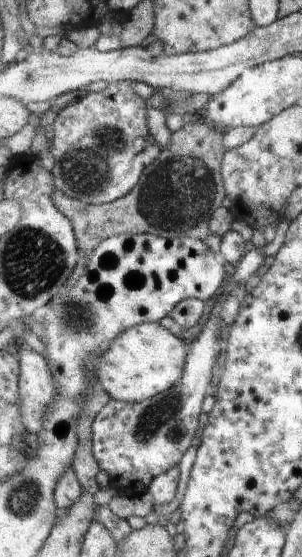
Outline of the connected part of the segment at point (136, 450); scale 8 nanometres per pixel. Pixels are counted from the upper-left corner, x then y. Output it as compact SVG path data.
M252 249L247 252L242 262L240 262L234 276L232 276L232 280L228 282L228 286L226 286L220 300L216 302L208 322L191 344L189 361L186 364L186 372L182 382L172 390L140 403L129 403L113 398L110 404L105 406L104 410L96 418L93 426L94 454L98 458L100 468L109 474L111 487L115 488L119 494L124 494L126 497L144 496L150 490L154 480L161 474L168 472L168 470L172 470L174 466L178 466L182 462L182 458L186 456L186 452L192 448L192 442L194 442L194 438L198 434L198 428L200 428L200 416L204 413L202 405L210 394L207 390L212 386L216 386L219 379L218 358L220 358L220 354L223 351L226 352L225 336L223 336L223 340L220 339L220 334L222 334L220 312L222 312L225 301L236 286L240 284L246 286L250 278L258 274L258 270L264 266L268 256L263 254L262 249Z

